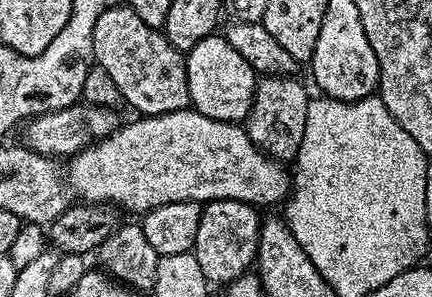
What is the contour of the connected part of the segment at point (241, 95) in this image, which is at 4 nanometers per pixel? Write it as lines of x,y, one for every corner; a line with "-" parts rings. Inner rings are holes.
214,34
203,38
185,56
187,90
192,111
219,122
241,124
249,119
253,95
257,89
258,73
225,41
224,35

